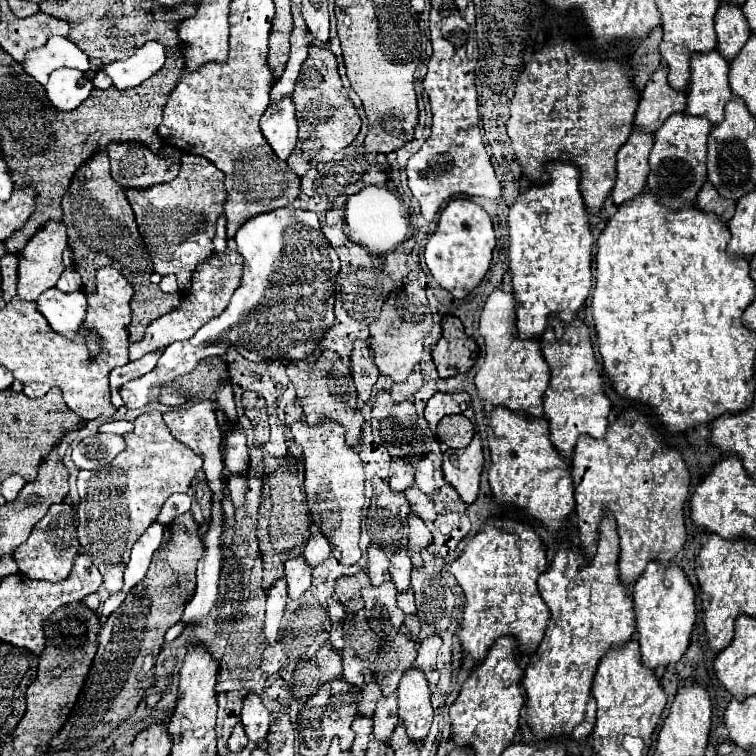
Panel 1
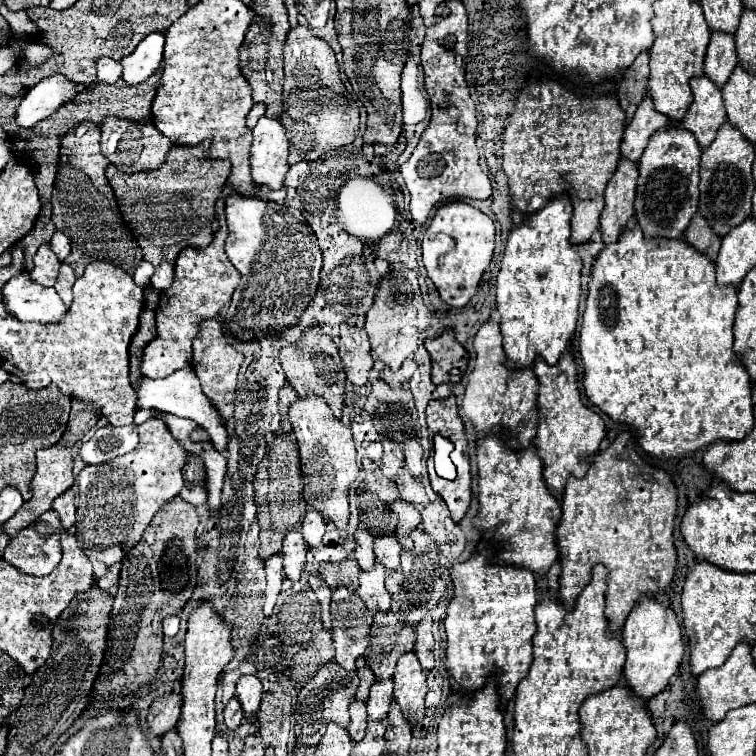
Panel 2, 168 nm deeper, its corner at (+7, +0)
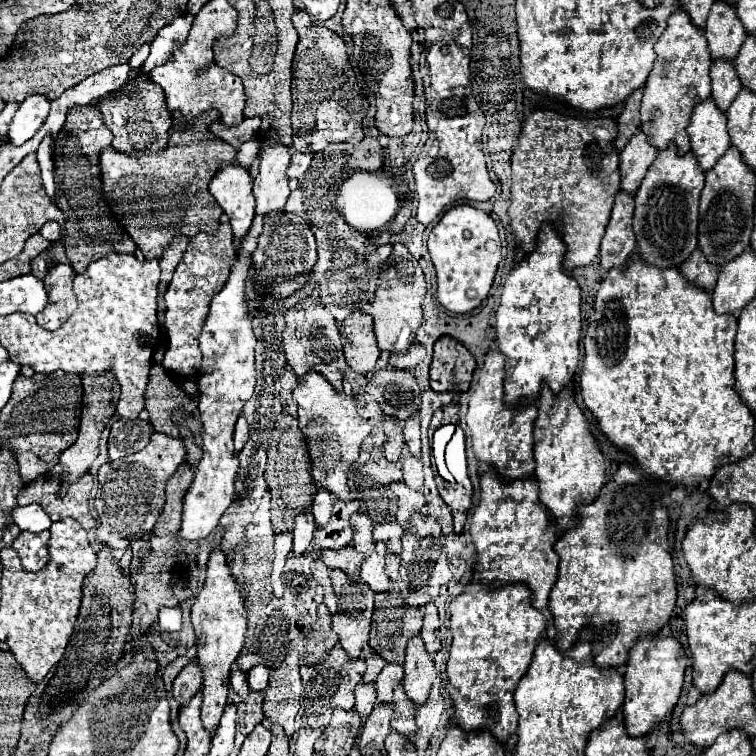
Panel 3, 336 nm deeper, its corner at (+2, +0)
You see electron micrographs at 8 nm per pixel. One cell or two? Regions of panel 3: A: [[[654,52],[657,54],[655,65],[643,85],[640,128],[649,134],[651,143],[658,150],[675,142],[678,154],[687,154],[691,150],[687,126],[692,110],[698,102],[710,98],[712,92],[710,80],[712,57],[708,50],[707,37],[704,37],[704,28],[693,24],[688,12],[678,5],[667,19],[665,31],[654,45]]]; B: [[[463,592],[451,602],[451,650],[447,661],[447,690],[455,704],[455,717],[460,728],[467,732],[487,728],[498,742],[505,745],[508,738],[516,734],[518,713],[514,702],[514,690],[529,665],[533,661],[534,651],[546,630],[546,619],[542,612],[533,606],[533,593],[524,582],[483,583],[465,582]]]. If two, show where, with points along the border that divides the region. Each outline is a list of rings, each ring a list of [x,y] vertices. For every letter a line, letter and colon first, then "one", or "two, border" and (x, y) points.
A: one
B: one

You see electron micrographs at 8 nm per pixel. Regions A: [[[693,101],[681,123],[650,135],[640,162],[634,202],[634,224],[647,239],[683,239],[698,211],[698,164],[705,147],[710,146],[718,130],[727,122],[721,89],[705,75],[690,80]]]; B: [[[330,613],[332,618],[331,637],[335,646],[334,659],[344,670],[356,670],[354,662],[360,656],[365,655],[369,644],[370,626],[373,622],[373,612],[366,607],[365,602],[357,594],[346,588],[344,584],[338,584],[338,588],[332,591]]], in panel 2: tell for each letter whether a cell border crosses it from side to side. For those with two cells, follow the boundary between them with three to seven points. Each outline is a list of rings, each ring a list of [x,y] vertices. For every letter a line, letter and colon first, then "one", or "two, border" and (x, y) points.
A: two, border (677, 125), (686, 129), (693, 136), (702, 151)
B: one

